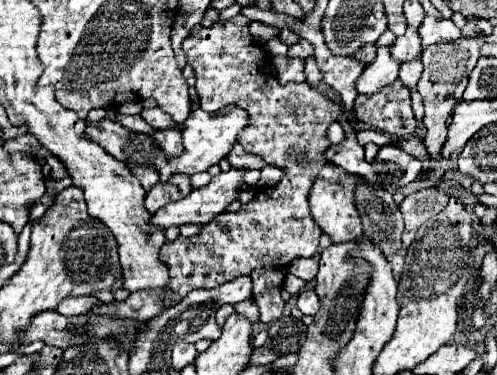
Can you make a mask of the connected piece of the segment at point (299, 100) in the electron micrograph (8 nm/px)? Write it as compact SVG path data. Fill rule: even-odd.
M233 16L233 18L229 18L229 20L217 20L211 28L201 28L197 34L191 34L191 36L187 36L185 40L183 40L183 50L185 50L185 54L187 54L187 60L189 60L189 64L195 68L195 76L197 76L197 82L195 82L195 88L197 88L197 94L199 94L199 100L201 100L201 108L205 110L205 112L219 112L219 110L223 110L225 106L229 106L229 104L235 104L235 106L239 106L239 108L243 108L247 114L249 114L249 124L247 124L247 128L243 130L243 132L239 132L237 134L237 142L245 148L245 152L249 152L249 154L255 154L255 156L261 156L267 164L273 164L273 166L277 166L277 168L281 168L283 170L283 176L281 176L281 180L275 184L275 194L257 194L251 202L249 202L249 206L243 205L239 212L235 212L235 214L229 214L229 212L225 212L225 214L221 214L221 216L217 216L213 222L209 222L209 224L204 225L201 228L201 231L196 236L191 236L191 238L176 238L171 244L165 244L163 248L161 248L161 252L159 252L159 260L169 268L169 282L167 282L167 286L163 288L163 290L141 290L141 292L131 292L129 294L129 298L127 300L123 300L123 302L119 302L119 300L113 300L113 302L109 302L109 304L99 304L97 308L93 308L93 312L89 312L89 314L95 314L95 316L117 316L117 318L133 318L133 320L141 320L141 322L145 322L145 320L151 320L151 318L155 318L159 312L163 312L165 308L169 308L169 306L173 306L173 304L177 304L181 298L185 298L191 290L195 290L195 288L205 288L205 290L211 290L211 288L215 288L215 286L221 286L221 284L225 284L225 282L229 282L229 280L235 280L237 276L243 276L243 274L251 274L255 268L263 268L263 266L281 266L281 268L285 268L287 264L291 264L293 260L295 260L295 256L313 256L315 252L317 252L317 248L319 248L319 238L321 238L321 230L317 228L317 224L313 224L313 220L311 220L311 216L309 216L309 204L307 204L307 194L309 194L309 188L311 188L311 184L315 182L319 170L327 164L327 158L325 158L325 152L331 148L331 142L329 142L329 138L327 138L327 128L329 128L329 124L341 114L341 108L335 104L335 102L331 102L329 98L325 98L323 94L319 94L315 88L311 88L307 82L301 82L301 84L279 84L277 82L277 78L275 76L265 76L265 74L269 74L267 70L269 70L269 56L267 56L267 52L265 52L265 48L263 46L259 46L259 44L255 44L255 38L249 34L249 20L245 18L245 16ZM163 292L173 292L177 298L175 300L165 300L161 294Z

